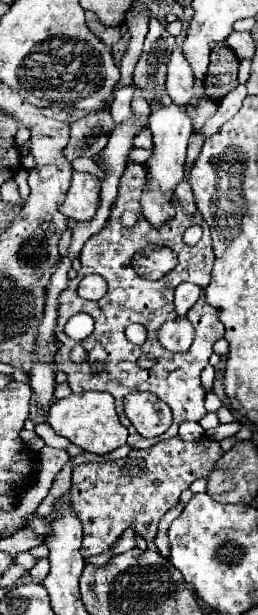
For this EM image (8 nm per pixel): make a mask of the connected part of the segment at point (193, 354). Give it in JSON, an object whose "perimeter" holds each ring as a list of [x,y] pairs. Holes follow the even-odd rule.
{"perimeter":[[[128,162],[126,170],[124,170],[124,174],[120,178],[120,190],[118,190],[118,198],[116,198],[114,206],[112,206],[112,214],[110,214],[108,226],[102,232],[90,236],[90,240],[84,244],[84,248],[80,252],[82,268],[80,268],[78,276],[68,282],[68,288],[60,296],[60,312],[58,312],[60,316],[58,316],[58,326],[56,326],[56,338],[62,342],[62,346],[58,348],[58,352],[54,356],[56,368],[68,374],[68,382],[70,382],[72,392],[106,390],[106,392],[110,392],[114,396],[120,422],[130,432],[130,436],[128,436],[128,446],[130,448],[150,448],[156,442],[174,438],[178,434],[178,426],[182,422],[186,422],[186,420],[200,422],[208,414],[208,410],[204,408],[206,392],[204,392],[204,388],[200,384],[200,372],[204,370],[204,366],[208,364],[208,358],[214,352],[212,350],[214,342],[224,336],[224,326],[218,320],[218,308],[210,306],[206,302],[204,294],[202,294],[200,300],[186,314],[186,318],[194,326],[194,342],[192,342],[190,350],[186,350],[186,352],[170,352],[170,350],[166,350],[160,344],[160,340],[158,340],[160,326],[166,320],[176,320],[178,318],[178,314],[174,310],[174,290],[176,290],[176,286],[182,284],[182,282],[194,282],[194,284],[202,286],[202,290],[204,290],[210,284],[210,272],[212,272],[212,264],[214,264],[214,248],[212,248],[212,238],[210,238],[210,226],[202,218],[202,214],[198,214],[198,212],[194,216],[186,214],[184,206],[180,204],[180,200],[176,196],[172,198],[176,214],[174,214],[172,220],[168,220],[160,228],[150,226],[150,222],[142,214],[140,214],[136,226],[122,228],[120,226],[122,210],[140,210],[142,208],[140,206],[140,196],[142,196],[146,184],[148,184],[148,170],[146,170],[146,166],[144,164],[136,164],[136,162]],[[192,224],[200,224],[204,234],[202,234],[202,238],[200,238],[200,242],[196,246],[186,246],[184,240],[182,240],[182,234]],[[150,244],[166,246],[178,258],[176,268],[170,270],[168,274],[164,274],[156,282],[140,278],[134,272],[134,268],[132,268],[132,256],[138,252],[138,248],[144,248],[144,246],[150,246]],[[88,274],[98,274],[98,276],[102,276],[108,282],[108,292],[100,300],[92,302],[92,300],[80,298],[76,294],[78,282],[84,276],[88,276]],[[78,312],[90,314],[94,318],[94,322],[96,322],[94,332],[80,342],[86,348],[86,352],[88,352],[88,360],[84,364],[74,364],[70,360],[70,350],[76,344],[76,340],[70,340],[64,334],[64,324],[68,322],[70,316],[74,316]],[[132,322],[138,322],[138,324],[142,324],[148,330],[148,338],[146,338],[146,342],[142,346],[134,346],[124,336],[124,328],[128,324],[132,324]],[[144,354],[156,356],[156,364],[152,368],[148,368],[148,370],[138,366],[138,360]],[[94,364],[100,364],[102,368],[98,372],[94,372],[92,370]],[[116,380],[120,380],[120,382],[116,382]],[[132,392],[156,394],[162,402],[166,402],[172,408],[174,420],[172,420],[172,426],[164,434],[160,434],[156,438],[144,438],[144,436],[140,436],[136,432],[136,428],[132,426],[132,422],[128,420],[128,416],[124,412],[124,398],[128,394],[132,394]]]}

